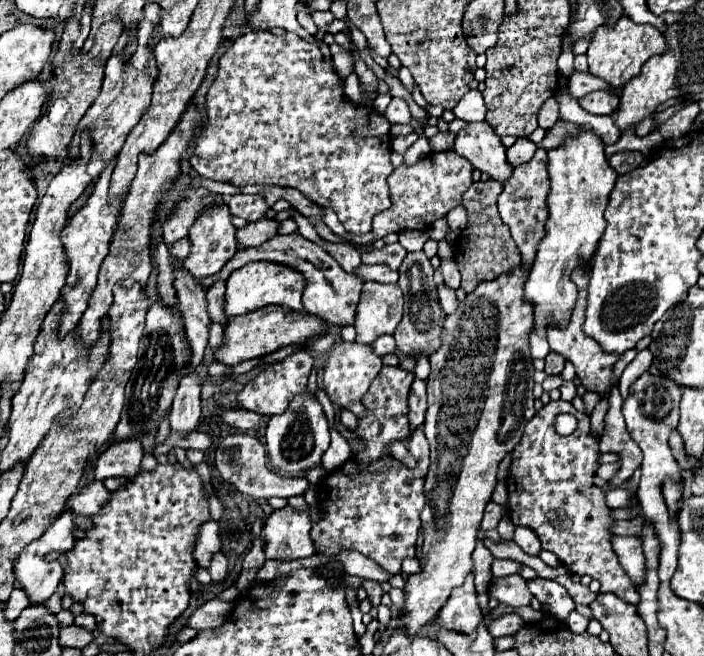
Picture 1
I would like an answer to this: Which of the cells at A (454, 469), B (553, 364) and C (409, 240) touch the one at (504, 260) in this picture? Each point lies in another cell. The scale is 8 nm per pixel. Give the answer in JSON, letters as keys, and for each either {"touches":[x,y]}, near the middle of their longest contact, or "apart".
{"A":{"touches":[493,279]},"B":"apart","C":"apart"}

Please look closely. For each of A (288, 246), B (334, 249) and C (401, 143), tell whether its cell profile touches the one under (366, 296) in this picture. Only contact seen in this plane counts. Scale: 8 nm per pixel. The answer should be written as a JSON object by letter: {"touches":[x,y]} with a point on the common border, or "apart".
{"A":{"touches":[357,303]},"B":"apart","C":"apart"}

